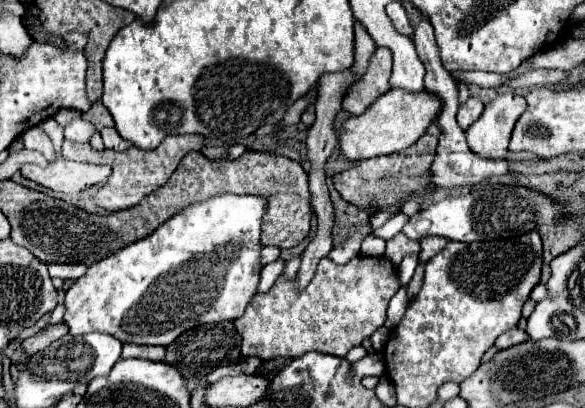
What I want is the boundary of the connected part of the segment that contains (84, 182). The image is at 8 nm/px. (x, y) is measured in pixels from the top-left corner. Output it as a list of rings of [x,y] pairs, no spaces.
[[[62,140],[54,144],[56,148],[56,158],[46,166],[32,166],[26,164],[20,172],[24,178],[34,180],[36,184],[54,190],[54,192],[64,192],[64,194],[76,194],[82,192],[84,188],[102,184],[112,168],[110,166],[98,166],[98,164],[86,164],[86,162],[74,162],[62,156]]]

